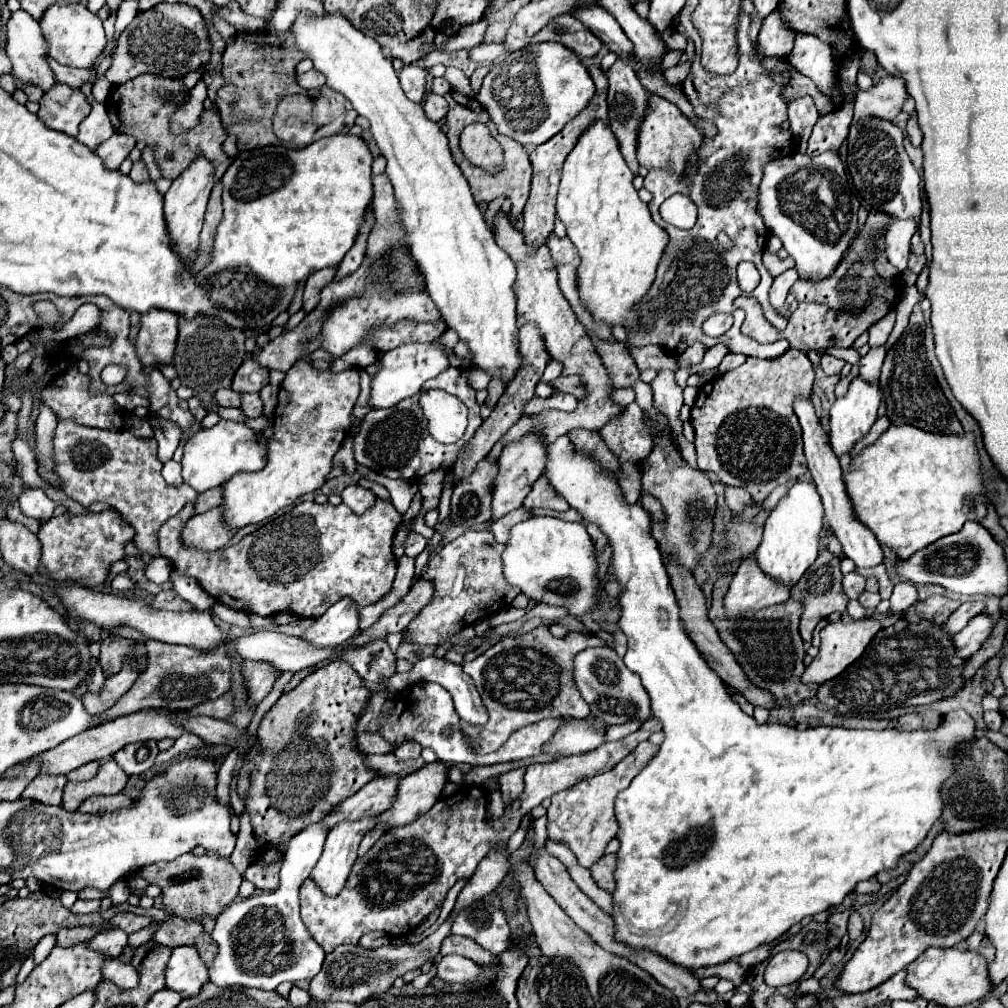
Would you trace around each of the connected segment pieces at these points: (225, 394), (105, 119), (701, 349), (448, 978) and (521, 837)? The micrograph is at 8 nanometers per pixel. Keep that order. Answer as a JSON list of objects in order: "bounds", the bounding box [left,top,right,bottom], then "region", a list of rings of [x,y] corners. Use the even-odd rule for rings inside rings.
[{"bounds":[214,389,240,407],"region":[[[220,389],[214,397],[220,407],[238,407],[240,405],[240,393],[236,393],[234,389]]]},{"bounds":[76,84,114,151],"region":[[[86,84],[81,87],[81,91],[90,101],[92,109],[90,109],[90,115],[80,123],[80,133],[76,139],[84,143],[88,149],[96,151],[103,141],[114,134],[114,130],[106,111],[106,104],[96,102],[91,93],[91,84]]]},{"bounds":[678,343,708,367],"region":[[[692,343],[684,353],[678,355],[678,365],[680,365],[680,367],[696,367],[696,365],[702,361],[702,357],[704,357],[706,351],[708,351],[706,345],[702,345],[702,343]]]},{"bounds":[436,955,480,985],"region":[[[444,955],[436,963],[436,977],[446,983],[464,983],[472,985],[472,981],[480,975],[480,967],[466,957],[460,955]]]},{"bounds":[507,813,531,856],"region":[[[531,813],[526,814],[521,821],[519,829],[510,837],[507,845],[507,853],[509,856],[511,856],[525,840],[526,829],[531,818]]]}]

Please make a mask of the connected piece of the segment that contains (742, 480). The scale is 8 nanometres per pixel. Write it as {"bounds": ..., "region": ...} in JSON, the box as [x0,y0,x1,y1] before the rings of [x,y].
{"bounds":[690,349,815,501],"region":[[[788,349],[778,359],[746,359],[738,369],[726,371],[708,381],[698,391],[698,399],[692,407],[690,423],[696,431],[696,459],[702,471],[716,473],[724,485],[744,487],[754,501],[764,501],[774,487],[784,485],[790,479],[806,473],[806,459],[802,449],[802,431],[794,413],[794,399],[798,393],[812,393],[815,371],[810,359],[796,349]]]}

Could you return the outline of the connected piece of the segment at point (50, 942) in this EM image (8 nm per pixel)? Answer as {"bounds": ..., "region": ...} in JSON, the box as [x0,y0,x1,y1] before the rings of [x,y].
{"bounds":[34,935,56,965],"region":[[[46,935],[43,937],[35,947],[34,950],[34,965],[41,963],[50,953],[56,944],[55,935]]]}

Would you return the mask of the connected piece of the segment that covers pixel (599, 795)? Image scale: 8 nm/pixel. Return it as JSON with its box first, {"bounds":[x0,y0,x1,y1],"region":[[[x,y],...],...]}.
{"bounds":[548,741,658,867],"region":[[[644,741],[628,757],[624,757],[612,771],[594,775],[566,791],[556,793],[552,797],[552,805],[548,807],[548,839],[568,845],[576,855],[578,865],[592,867],[604,855],[606,843],[616,835],[616,819],[614,819],[616,795],[632,783],[632,779],[648,765],[648,761],[656,753],[658,745]]]}

